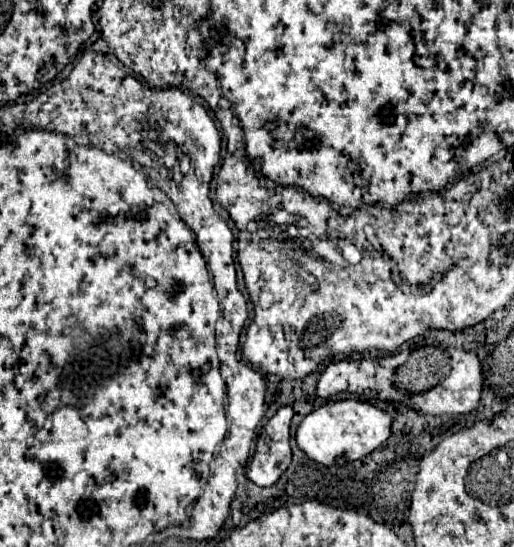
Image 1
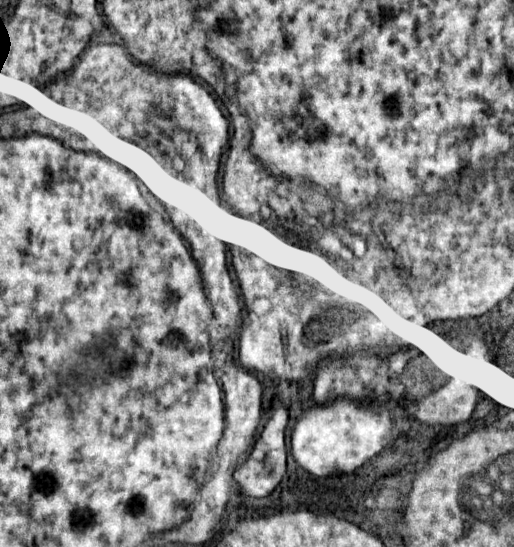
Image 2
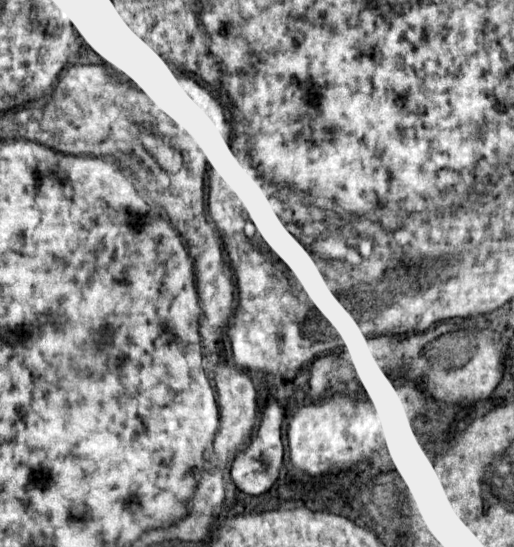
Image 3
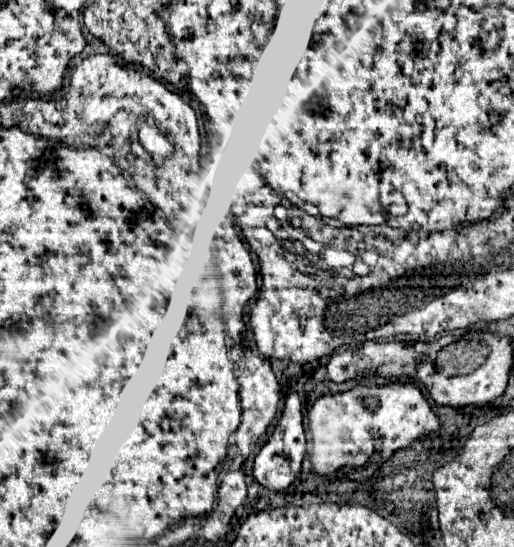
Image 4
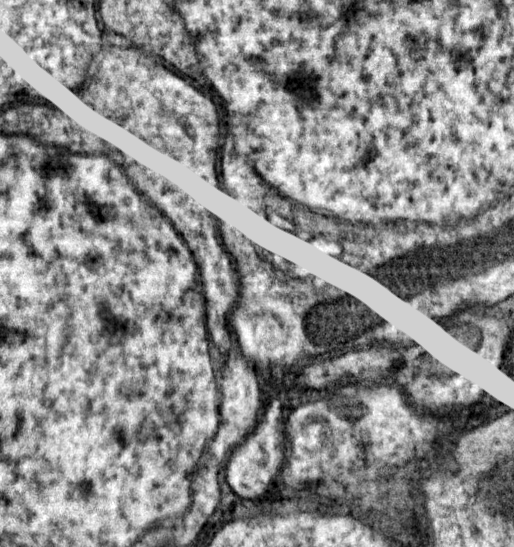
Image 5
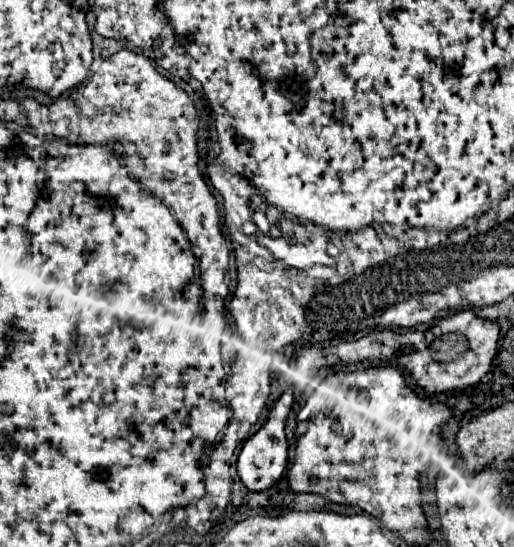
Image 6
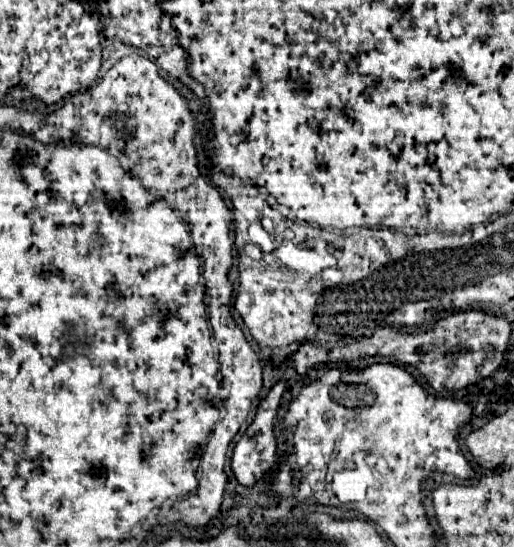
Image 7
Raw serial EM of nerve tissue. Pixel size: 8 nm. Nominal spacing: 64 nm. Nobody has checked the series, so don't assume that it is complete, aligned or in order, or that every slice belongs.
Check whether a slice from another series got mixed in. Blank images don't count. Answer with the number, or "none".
none

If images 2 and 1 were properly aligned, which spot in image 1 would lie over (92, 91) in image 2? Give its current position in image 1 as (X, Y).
(87, 99)

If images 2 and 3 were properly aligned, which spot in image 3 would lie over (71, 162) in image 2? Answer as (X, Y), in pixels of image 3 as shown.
(61, 165)

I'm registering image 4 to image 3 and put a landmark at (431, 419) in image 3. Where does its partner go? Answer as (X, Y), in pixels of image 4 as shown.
(433, 426)

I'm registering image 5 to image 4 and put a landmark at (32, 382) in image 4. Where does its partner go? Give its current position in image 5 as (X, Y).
(40, 389)

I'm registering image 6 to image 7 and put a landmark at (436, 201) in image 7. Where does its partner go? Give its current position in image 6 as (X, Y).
(430, 198)

